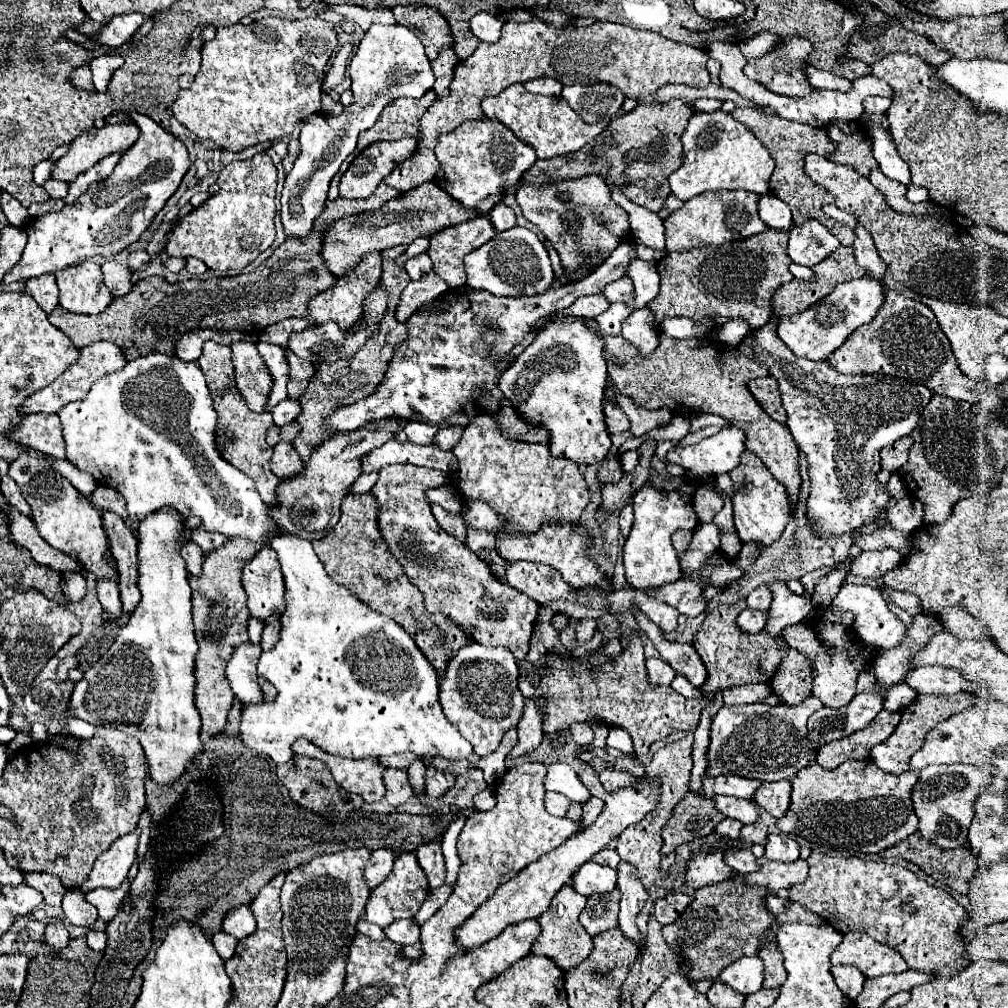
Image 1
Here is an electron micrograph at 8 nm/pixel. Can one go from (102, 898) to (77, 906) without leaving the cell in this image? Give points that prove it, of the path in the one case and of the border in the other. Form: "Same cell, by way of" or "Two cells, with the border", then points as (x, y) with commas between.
Two cells, with the border (84, 894), (85, 899), (91, 905), (93, 905), (93, 907), (97, 908), (98, 918)

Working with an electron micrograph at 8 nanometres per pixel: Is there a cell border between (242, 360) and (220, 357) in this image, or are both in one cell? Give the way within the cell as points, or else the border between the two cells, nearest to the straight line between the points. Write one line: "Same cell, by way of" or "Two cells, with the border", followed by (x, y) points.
Two cells, with the border (231, 346), (232, 364), (239, 393), (243, 396), (251, 411), (260, 414), (267, 412)

